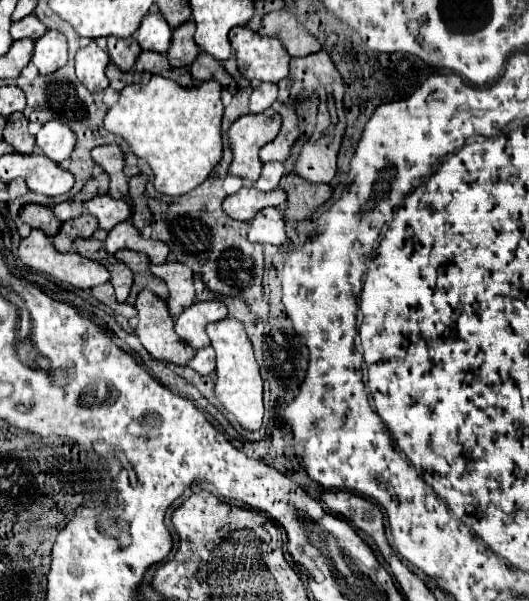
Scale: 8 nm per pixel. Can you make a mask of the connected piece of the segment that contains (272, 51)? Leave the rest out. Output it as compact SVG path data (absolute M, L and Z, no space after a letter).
M249 27L229 31L231 47L237 55L237 67L247 81L279 83L289 75L289 53L279 39L261 37Z

